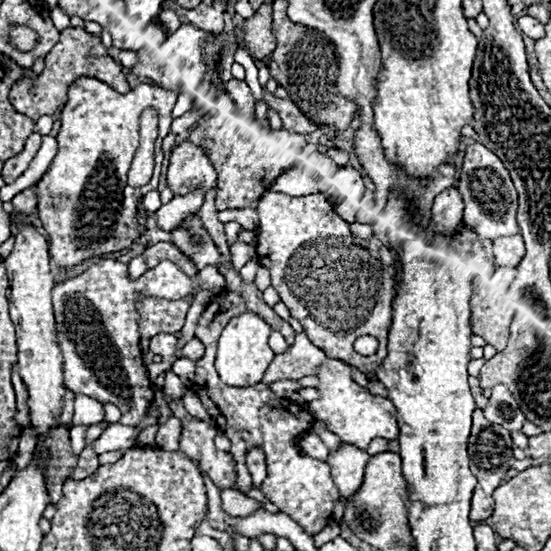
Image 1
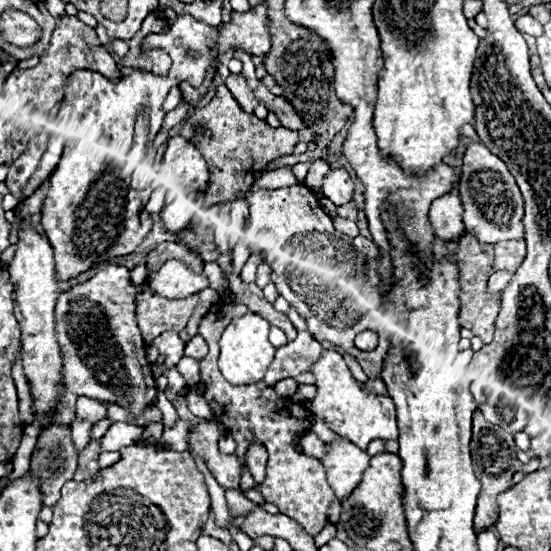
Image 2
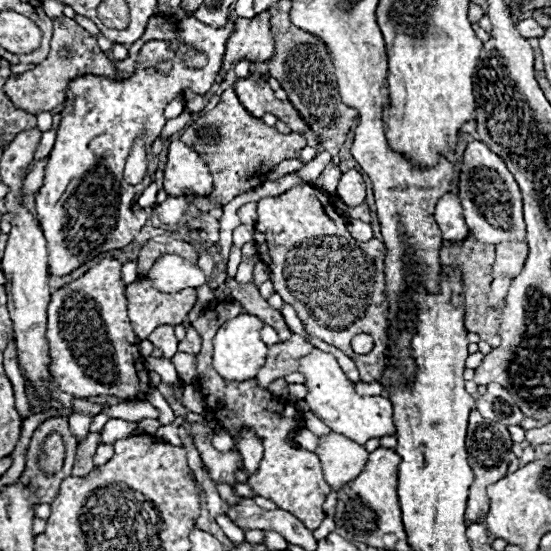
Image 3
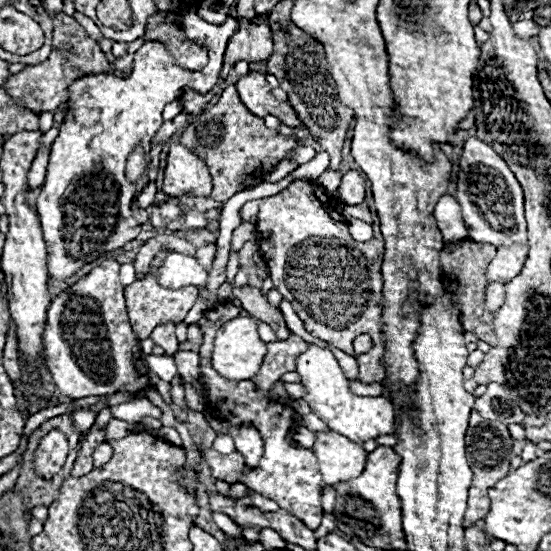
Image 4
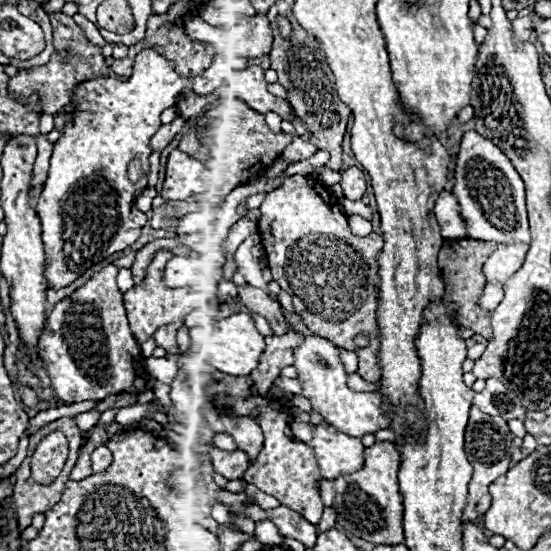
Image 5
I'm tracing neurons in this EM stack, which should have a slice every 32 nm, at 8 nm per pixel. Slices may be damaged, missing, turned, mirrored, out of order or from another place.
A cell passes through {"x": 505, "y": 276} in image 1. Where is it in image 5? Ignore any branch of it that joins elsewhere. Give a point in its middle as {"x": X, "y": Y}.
{"x": 494, "y": 292}

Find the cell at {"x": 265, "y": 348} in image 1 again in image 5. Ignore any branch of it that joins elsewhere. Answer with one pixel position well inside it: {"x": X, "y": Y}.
{"x": 236, "y": 347}

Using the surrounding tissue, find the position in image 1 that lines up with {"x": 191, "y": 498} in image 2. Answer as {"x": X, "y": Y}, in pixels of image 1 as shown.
{"x": 186, "y": 497}

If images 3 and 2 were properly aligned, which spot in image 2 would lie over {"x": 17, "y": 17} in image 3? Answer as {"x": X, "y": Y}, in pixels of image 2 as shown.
{"x": 19, "y": 12}

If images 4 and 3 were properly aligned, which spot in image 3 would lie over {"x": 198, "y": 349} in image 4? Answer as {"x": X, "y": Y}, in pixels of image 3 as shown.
{"x": 198, "y": 349}

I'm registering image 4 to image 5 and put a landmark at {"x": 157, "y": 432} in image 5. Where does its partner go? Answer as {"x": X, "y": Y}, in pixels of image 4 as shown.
{"x": 157, "y": 428}

